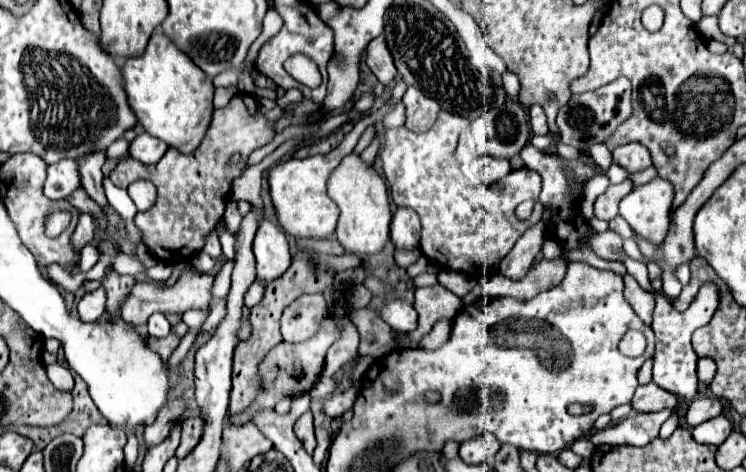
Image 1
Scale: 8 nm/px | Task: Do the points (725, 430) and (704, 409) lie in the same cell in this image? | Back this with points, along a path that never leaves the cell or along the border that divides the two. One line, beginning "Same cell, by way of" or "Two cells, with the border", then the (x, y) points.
Two cells, with the border (691, 429), (696, 428), (707, 420), (711, 420), (711, 418), (715, 418), (715, 416), (723, 414)

